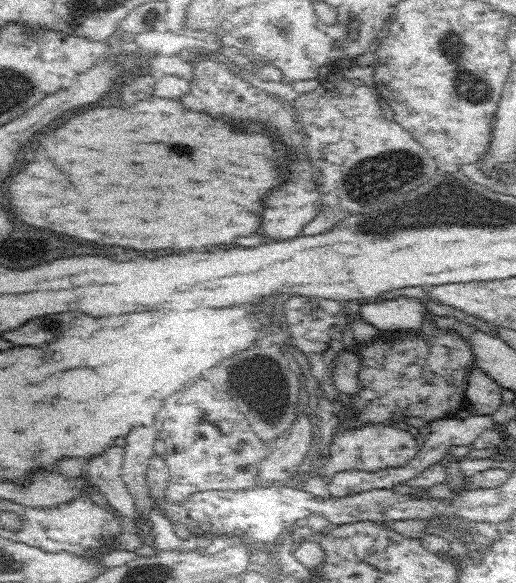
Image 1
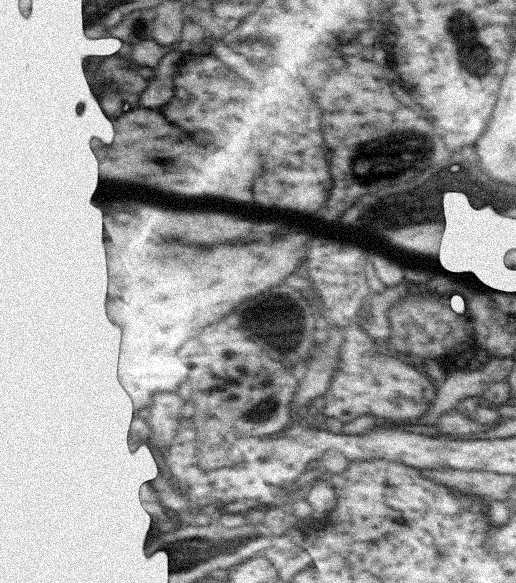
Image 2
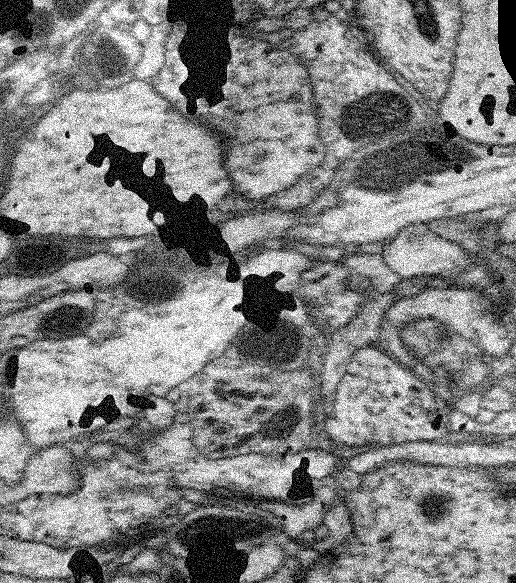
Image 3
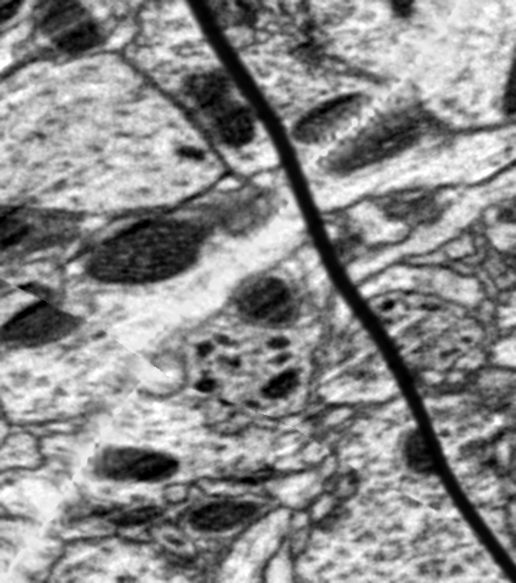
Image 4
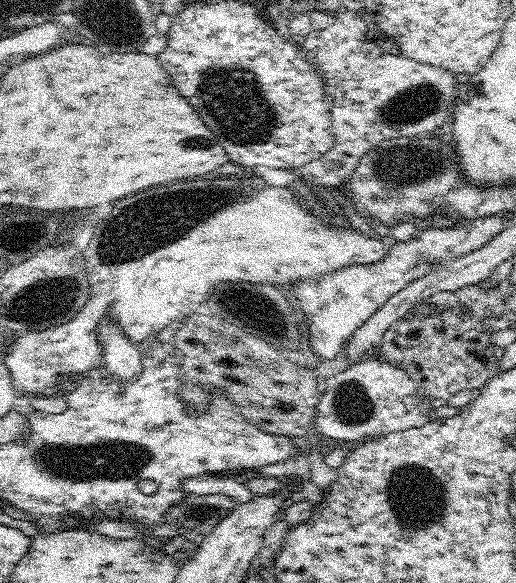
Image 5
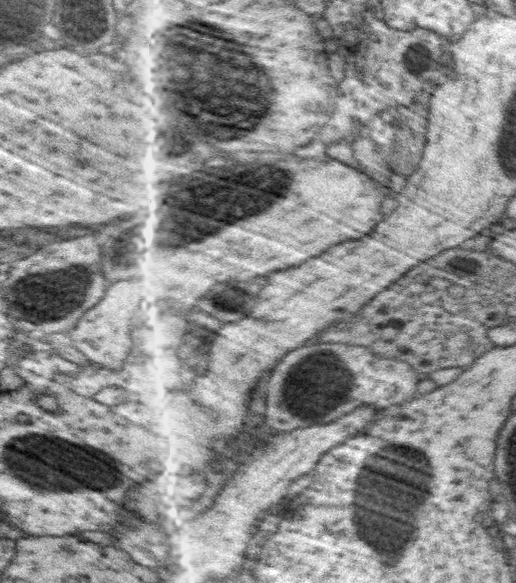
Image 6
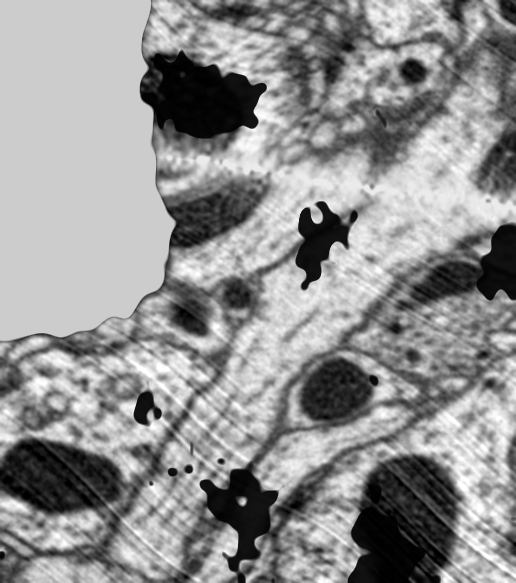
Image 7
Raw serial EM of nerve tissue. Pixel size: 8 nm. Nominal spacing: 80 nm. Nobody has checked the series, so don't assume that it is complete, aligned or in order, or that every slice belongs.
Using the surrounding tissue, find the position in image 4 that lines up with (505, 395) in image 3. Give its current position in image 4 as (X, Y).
(493, 355)

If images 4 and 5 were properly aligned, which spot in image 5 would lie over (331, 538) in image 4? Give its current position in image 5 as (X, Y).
(316, 542)

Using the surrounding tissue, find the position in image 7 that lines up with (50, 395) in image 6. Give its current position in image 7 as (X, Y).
(65, 397)

